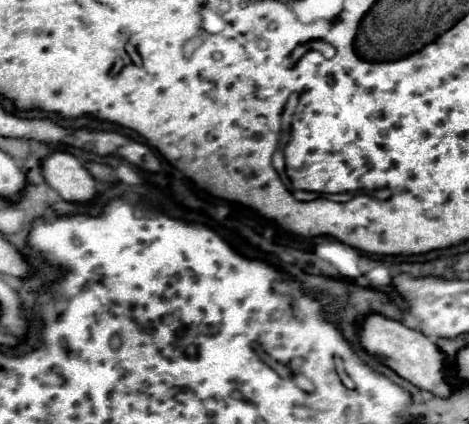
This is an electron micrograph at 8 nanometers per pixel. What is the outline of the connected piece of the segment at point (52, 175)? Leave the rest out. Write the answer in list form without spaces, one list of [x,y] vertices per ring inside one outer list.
[[[52,151],[40,163],[46,183],[66,201],[88,201],[96,195],[94,179],[68,151]]]

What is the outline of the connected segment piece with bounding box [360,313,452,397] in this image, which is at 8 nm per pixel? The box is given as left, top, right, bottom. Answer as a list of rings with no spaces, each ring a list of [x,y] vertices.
[[[372,313],[366,317],[366,321],[360,329],[360,343],[372,357],[376,357],[384,365],[392,367],[400,377],[404,377],[412,385],[416,385],[424,391],[430,391],[438,397],[450,397],[452,395],[452,387],[444,379],[446,353],[434,341],[430,341],[424,333],[410,329],[400,321],[392,321],[384,315]]]

